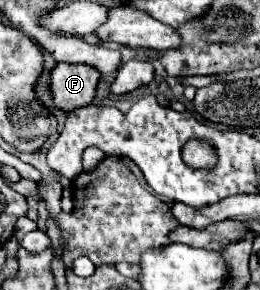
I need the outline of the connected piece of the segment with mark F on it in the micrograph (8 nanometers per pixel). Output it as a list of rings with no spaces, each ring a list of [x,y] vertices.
[[[60,62],[50,70],[50,94],[54,106],[62,112],[92,104],[100,72],[86,64]]]

